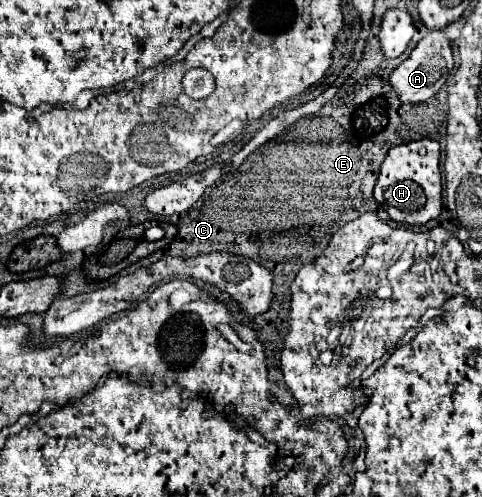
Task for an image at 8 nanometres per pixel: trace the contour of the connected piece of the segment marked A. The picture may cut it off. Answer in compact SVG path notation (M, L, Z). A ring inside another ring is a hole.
M428 31L416 45L416 49L410 53L410 57L404 63L400 63L398 69L392 71L390 85L396 89L402 103L423 103L440 91L452 69L454 69L454 55L450 39L446 37L444 31Z

